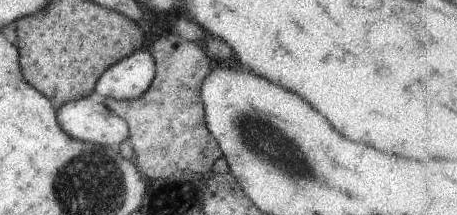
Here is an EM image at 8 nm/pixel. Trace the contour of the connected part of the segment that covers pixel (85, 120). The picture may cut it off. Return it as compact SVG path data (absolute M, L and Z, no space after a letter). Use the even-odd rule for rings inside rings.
M87 96L62 104L56 110L56 121L68 137L87 144L118 147L128 138L125 121L112 115L104 104Z

